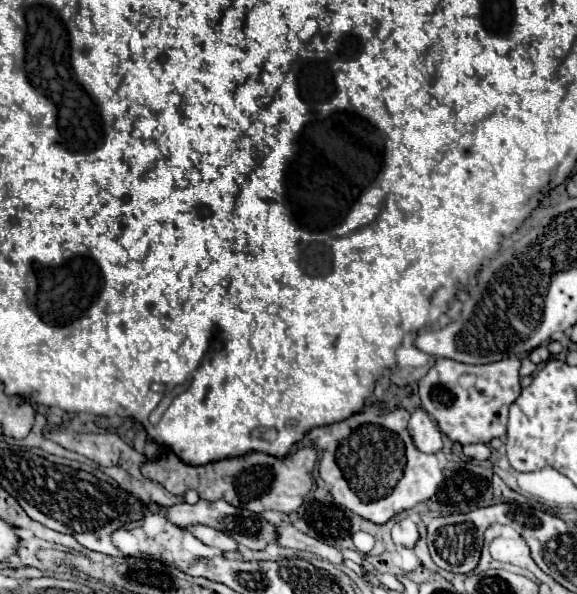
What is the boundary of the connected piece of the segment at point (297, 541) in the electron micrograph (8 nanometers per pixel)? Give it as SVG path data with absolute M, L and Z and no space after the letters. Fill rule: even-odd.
M276 526L276 528L278 528L278 534L280 534L280 540L278 540L280 546L314 552L314 554L318 554L320 558L330 560L332 564L340 564L340 566L344 564L342 552L338 552L336 548L324 544L322 540L312 538L312 536L308 536L308 534L302 534L302 532L298 532L294 526L286 526L286 528L284 528L284 526Z

